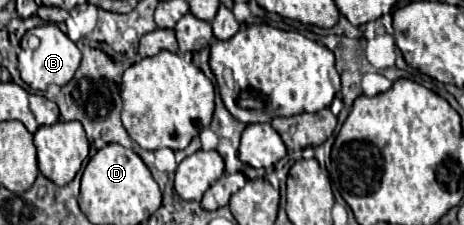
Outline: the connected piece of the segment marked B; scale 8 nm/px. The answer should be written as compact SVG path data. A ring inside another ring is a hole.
M46 23L46 25L30 29L24 35L24 39L20 41L20 47L22 47L22 51L18 55L18 61L20 61L18 71L20 71L22 81L26 85L30 85L34 91L46 91L48 85L60 85L60 87L66 85L74 77L74 73L80 65L80 49L54 23ZM30 35L36 35L40 39L40 45L36 49L28 47L28 37Z

